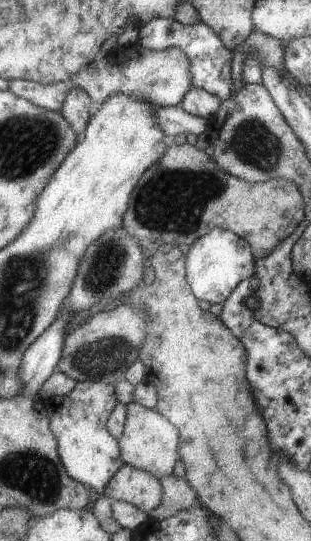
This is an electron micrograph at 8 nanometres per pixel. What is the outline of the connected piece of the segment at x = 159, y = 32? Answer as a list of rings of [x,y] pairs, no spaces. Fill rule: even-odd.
[[[157,18],[148,21],[138,28],[136,42],[145,49],[159,51],[176,47],[180,49],[190,62],[191,86],[201,88],[219,99],[226,100],[232,95],[231,69],[234,64],[234,54],[225,47],[219,35],[208,25],[200,22],[190,26],[172,19]]]

